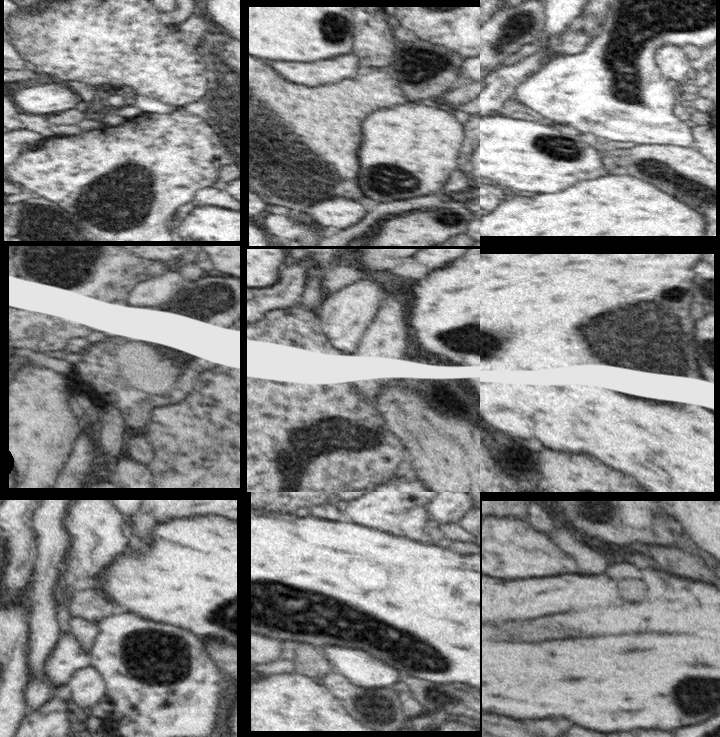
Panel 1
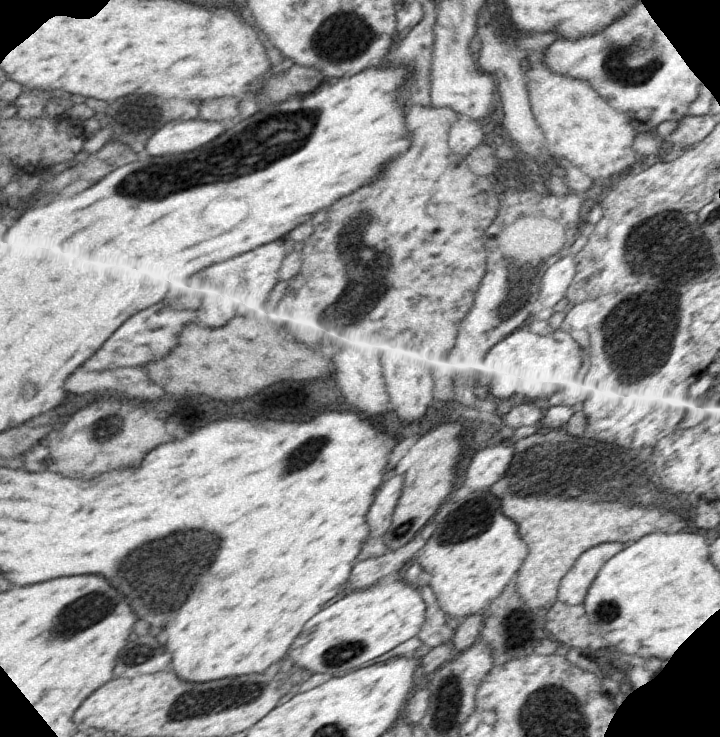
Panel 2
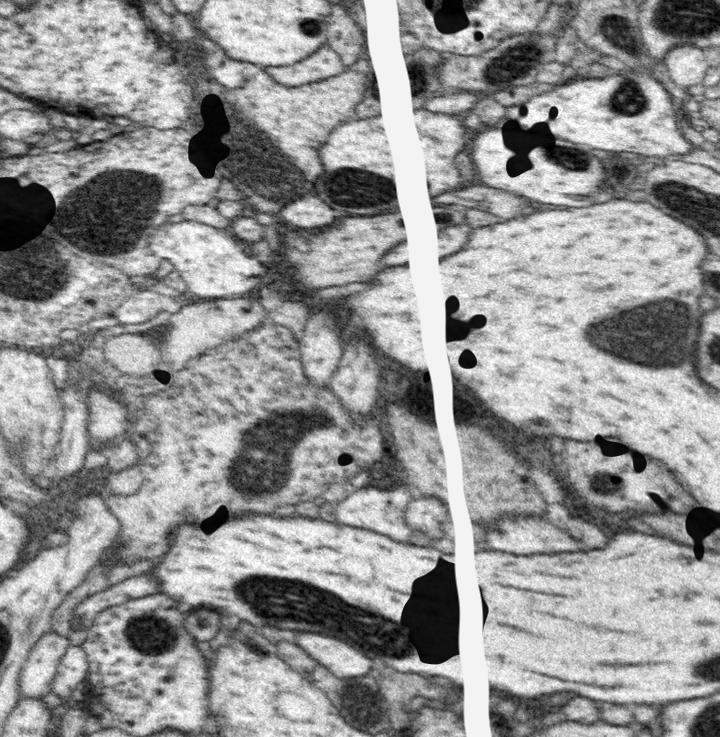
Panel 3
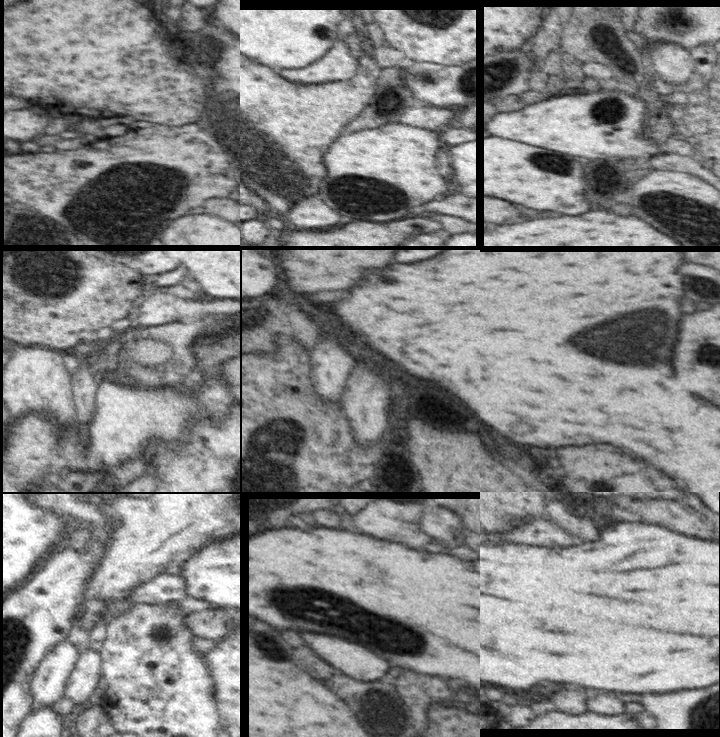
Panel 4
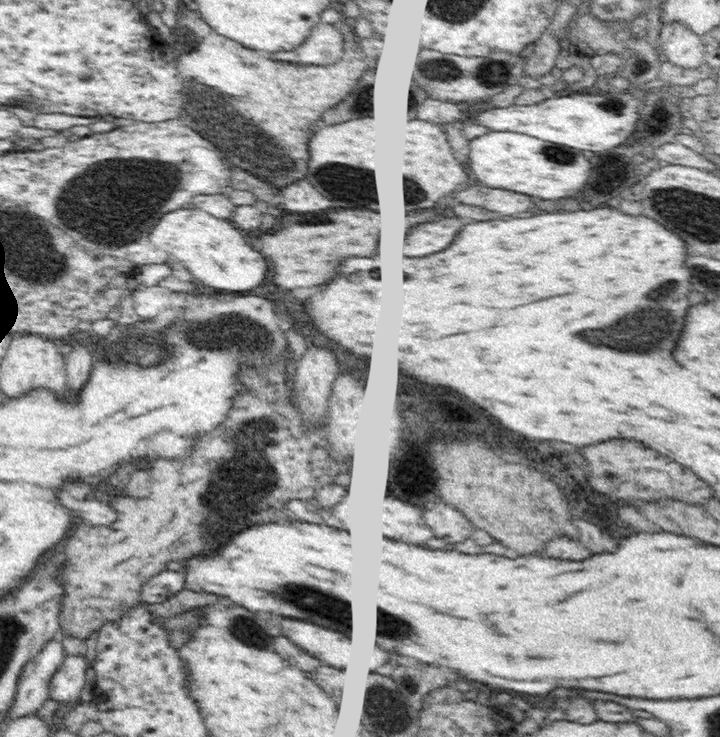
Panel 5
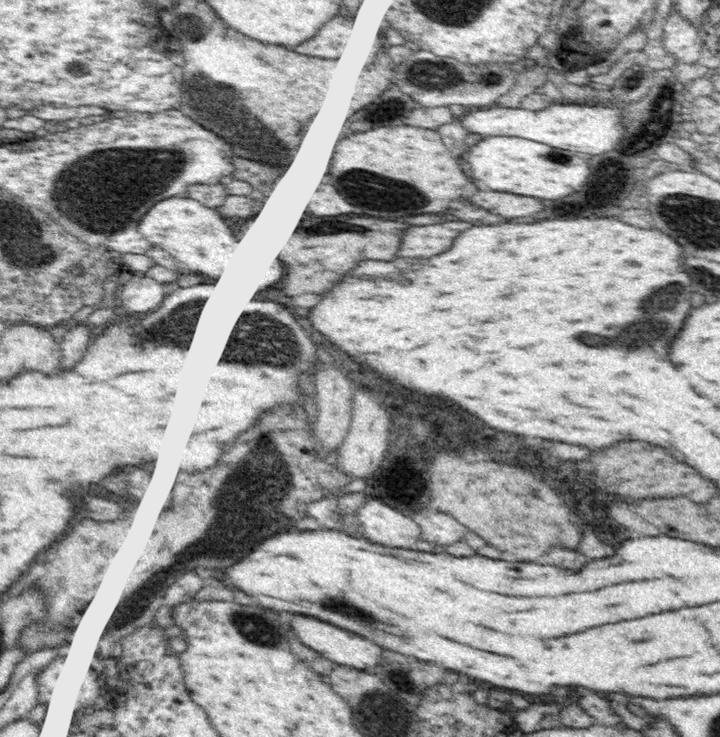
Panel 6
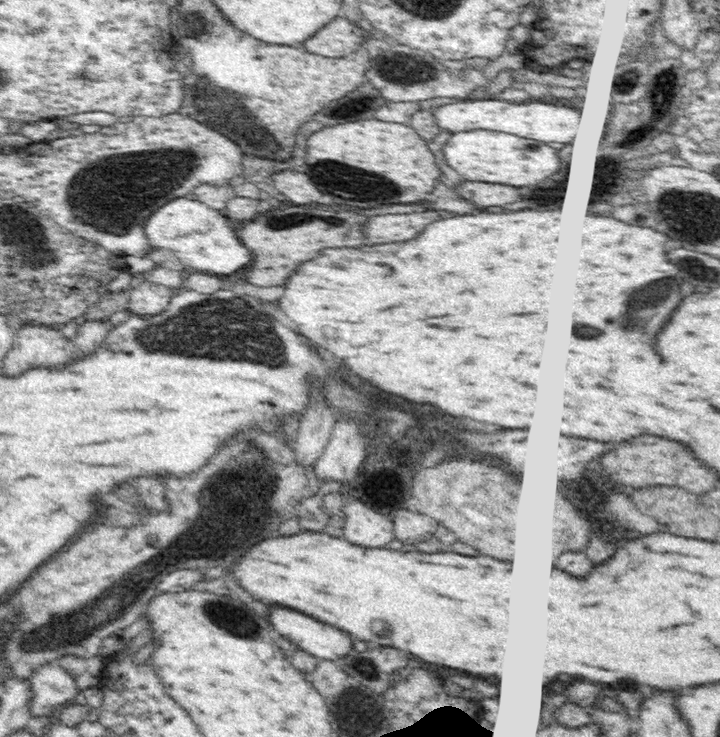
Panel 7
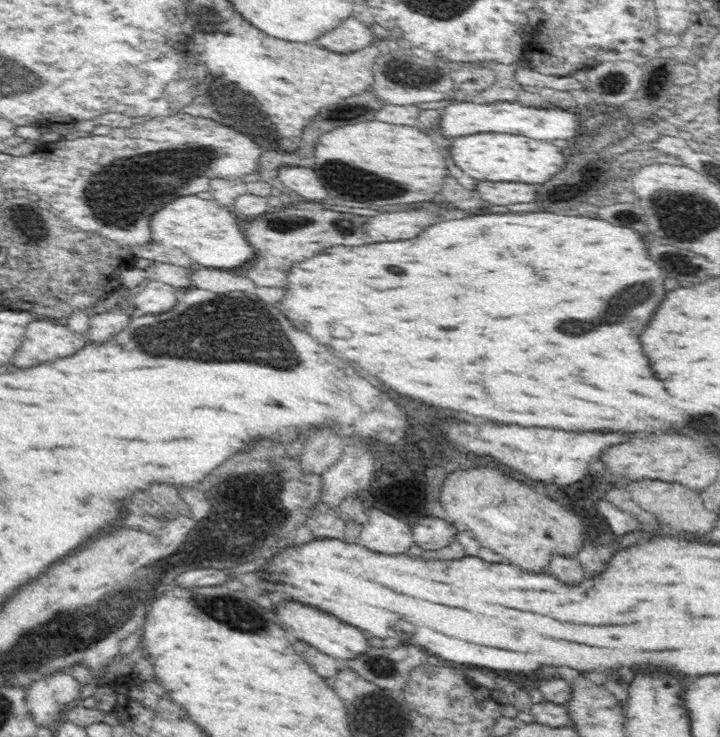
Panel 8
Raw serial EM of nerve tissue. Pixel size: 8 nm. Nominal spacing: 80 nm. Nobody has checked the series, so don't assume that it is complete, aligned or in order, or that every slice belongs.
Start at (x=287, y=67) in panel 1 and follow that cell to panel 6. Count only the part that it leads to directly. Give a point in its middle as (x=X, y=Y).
(x=337, y=39)

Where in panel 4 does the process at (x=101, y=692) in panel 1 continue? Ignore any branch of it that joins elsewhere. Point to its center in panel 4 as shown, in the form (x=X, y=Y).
(x=82, y=682)

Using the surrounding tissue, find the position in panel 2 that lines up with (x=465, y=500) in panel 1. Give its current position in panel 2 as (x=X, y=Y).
(x=207, y=325)

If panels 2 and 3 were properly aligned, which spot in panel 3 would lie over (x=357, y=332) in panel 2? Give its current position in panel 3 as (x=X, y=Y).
(x=324, y=397)

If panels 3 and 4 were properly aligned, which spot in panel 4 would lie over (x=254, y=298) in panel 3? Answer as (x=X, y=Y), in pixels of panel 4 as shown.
(x=268, y=300)

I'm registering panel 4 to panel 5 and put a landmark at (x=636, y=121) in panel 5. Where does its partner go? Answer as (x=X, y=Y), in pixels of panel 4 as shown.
(x=626, y=126)

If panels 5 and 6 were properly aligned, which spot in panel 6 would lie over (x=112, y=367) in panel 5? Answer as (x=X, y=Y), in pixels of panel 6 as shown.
(x=103, y=362)

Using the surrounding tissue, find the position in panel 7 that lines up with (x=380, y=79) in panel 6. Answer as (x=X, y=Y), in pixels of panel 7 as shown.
(x=358, y=72)

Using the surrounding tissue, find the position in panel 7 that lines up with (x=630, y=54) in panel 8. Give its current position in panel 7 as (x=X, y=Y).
(x=640, y=55)

